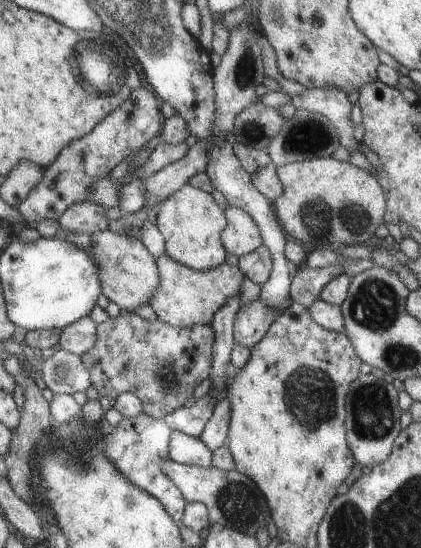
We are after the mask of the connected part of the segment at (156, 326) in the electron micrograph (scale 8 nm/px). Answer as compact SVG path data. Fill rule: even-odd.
M129 310L98 323L96 342L84 354L82 362L90 372L90 382L99 396L119 397L124 391L138 395L143 411L152 418L164 418L184 406L194 396L198 382L212 374L212 344L216 331L207 323L180 328L160 319L144 319Z

